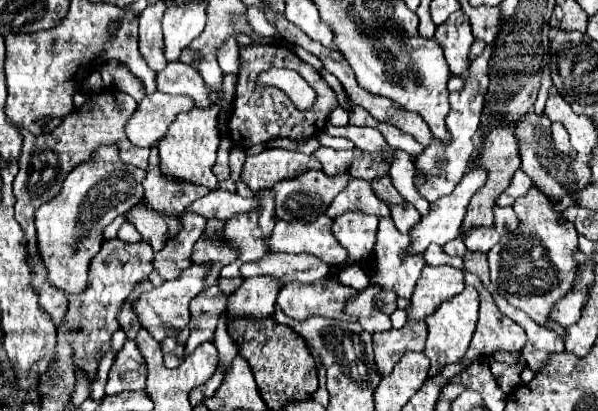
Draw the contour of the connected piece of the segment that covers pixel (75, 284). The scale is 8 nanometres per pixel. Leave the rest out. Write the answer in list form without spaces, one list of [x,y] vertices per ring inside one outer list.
[[[105,144],[93,152],[91,160],[73,168],[65,178],[61,192],[35,212],[39,250],[49,268],[49,280],[55,288],[69,294],[79,294],[85,290],[89,260],[103,244],[103,228],[143,200],[145,176],[147,170],[131,168],[119,160],[117,146]]]

